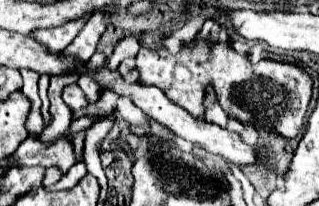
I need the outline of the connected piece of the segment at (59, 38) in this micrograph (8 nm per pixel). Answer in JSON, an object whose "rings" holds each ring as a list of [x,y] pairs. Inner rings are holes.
{"rings":[[[70,20],[58,28],[44,28],[44,30],[34,30],[30,34],[30,38],[34,38],[38,44],[42,44],[48,52],[58,52],[64,50],[74,36],[84,28],[86,20]]]}

